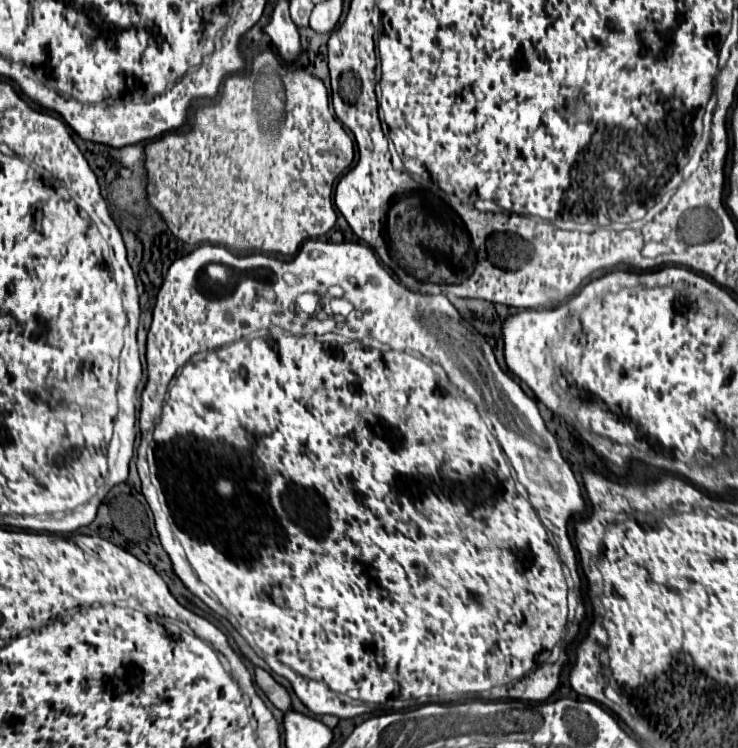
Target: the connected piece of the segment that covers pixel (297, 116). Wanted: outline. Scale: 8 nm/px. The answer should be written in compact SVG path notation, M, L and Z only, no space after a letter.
M258 48L252 56L250 64L250 71L238 72L230 74L225 78L221 96L216 102L208 104L202 108L195 109L192 115L192 126L188 132L184 134L168 134L160 140L148 142L144 146L144 168L148 174L148 186L146 186L146 194L148 194L148 204L160 214L160 218L166 222L168 230L182 242L186 244L220 244L224 248L236 250L236 252L264 252L264 254L294 254L300 244L308 238L318 238L324 236L334 224L336 224L336 212L332 206L332 186L336 182L336 178L346 172L352 160L354 160L355 150L354 142L350 140L350 136L344 132L342 124L336 120L329 107L329 95L324 86L324 82L316 76L312 76L310 72L306 72L304 68L292 68L288 64L284 64L276 52L272 48Z

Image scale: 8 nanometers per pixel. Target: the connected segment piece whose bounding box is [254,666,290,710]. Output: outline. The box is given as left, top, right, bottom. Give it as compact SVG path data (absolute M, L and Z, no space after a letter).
M254 666L254 680L260 686L260 690L268 696L268 700L278 708L278 710L288 710L290 708L290 696L288 692L262 668Z

